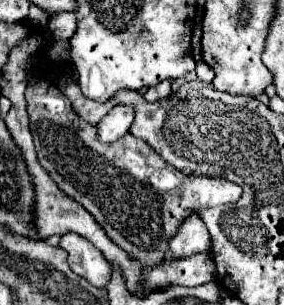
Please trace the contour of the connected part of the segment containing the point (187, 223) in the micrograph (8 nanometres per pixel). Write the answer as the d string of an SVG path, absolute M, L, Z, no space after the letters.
M190 214L182 220L168 246L174 258L186 258L186 254L210 252L210 236L202 220L196 214Z

